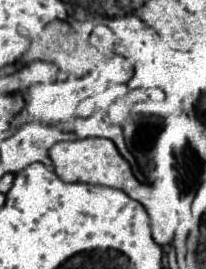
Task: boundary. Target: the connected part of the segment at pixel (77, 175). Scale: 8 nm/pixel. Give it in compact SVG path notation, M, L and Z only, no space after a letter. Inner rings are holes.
M86 138L72 142L56 142L48 156L52 160L54 172L62 182L84 182L84 184L100 184L126 192L134 198L134 176L130 172L128 162L118 154L116 146L106 138Z

